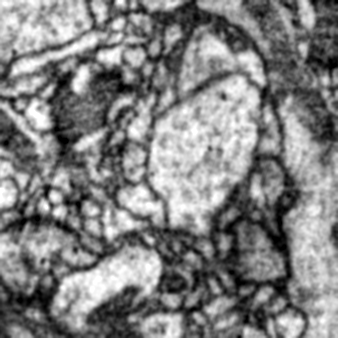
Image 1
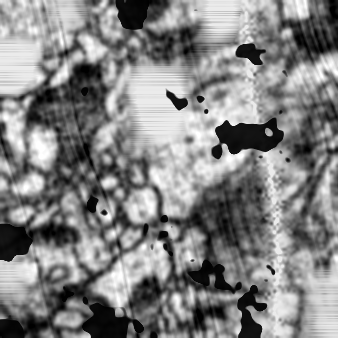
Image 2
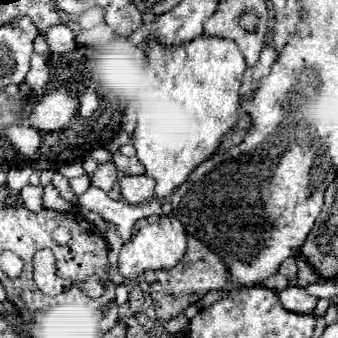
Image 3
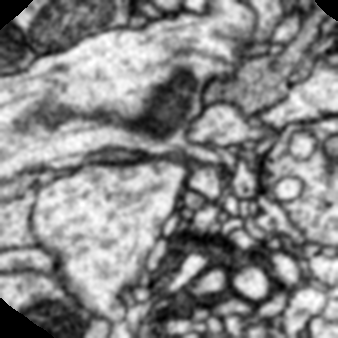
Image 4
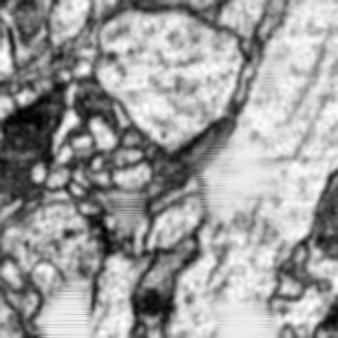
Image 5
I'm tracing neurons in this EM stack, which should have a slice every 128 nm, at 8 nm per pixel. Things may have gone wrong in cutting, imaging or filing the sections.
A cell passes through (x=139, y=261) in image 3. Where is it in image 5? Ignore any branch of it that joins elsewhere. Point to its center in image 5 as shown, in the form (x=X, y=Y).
(x=183, y=219)

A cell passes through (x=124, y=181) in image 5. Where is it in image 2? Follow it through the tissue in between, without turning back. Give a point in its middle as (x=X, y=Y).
(x=142, y=207)

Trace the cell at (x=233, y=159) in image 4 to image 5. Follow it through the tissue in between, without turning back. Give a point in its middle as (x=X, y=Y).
(x=103, y=179)

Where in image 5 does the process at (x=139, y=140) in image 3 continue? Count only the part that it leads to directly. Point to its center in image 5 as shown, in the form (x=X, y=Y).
(x=175, y=75)

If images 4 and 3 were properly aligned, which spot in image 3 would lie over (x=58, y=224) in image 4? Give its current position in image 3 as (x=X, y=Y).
(x=209, y=48)

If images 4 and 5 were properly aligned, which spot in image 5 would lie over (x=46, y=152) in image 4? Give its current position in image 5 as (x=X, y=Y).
(x=270, y=92)

